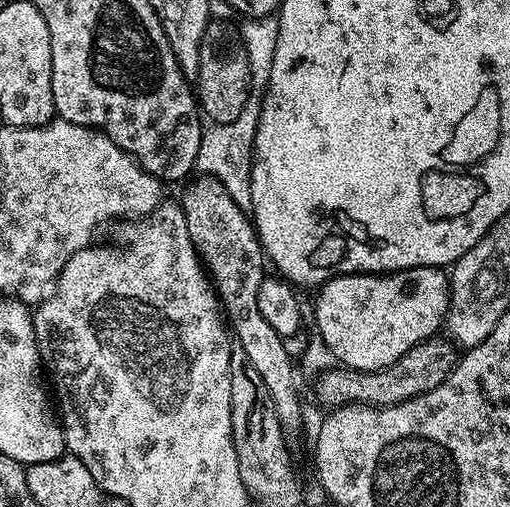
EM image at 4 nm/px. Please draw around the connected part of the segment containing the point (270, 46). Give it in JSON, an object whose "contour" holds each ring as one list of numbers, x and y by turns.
{"contour":[[266,16,255,18,244,23,245,38,243,45,249,57,249,73,251,75,251,89,247,96,247,104,243,104,243,112,231,120,231,124,222,126,213,124,202,133,199,152,197,153,196,169,202,175,219,180,223,188,243,208,252,207,251,200,251,168,253,167,253,141,261,115,261,99,269,85,271,64,275,60,275,44,277,43,276,17]]}

